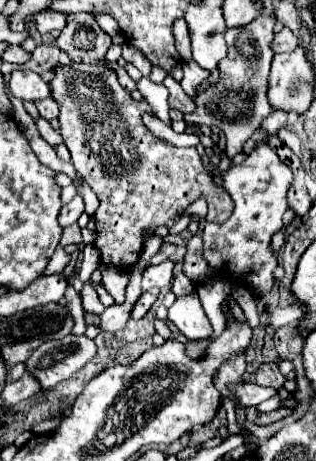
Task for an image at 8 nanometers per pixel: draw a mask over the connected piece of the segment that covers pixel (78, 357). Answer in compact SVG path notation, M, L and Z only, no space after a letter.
M69 334L61 340L51 340L39 346L25 362L43 388L53 388L77 374L89 360L97 356L97 344L83 336Z

